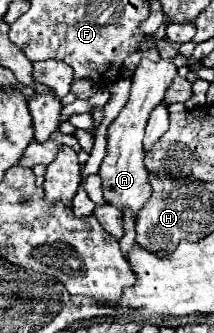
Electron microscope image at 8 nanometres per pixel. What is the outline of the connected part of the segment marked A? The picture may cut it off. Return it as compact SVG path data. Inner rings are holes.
M142 59L132 75L132 87L130 87L126 107L120 111L118 119L112 121L112 127L108 127L106 157L98 171L98 175L102 177L104 199L106 199L106 203L114 205L120 211L124 211L128 207L134 217L140 213L140 209L144 207L144 203L148 203L148 199L152 195L152 187L148 183L148 171L144 169L144 161L142 161L144 159L144 149L142 149L144 127L150 117L150 111L158 103L162 103L166 89L170 87L170 83L176 75L178 75L178 69L172 59L160 59L160 61Z

